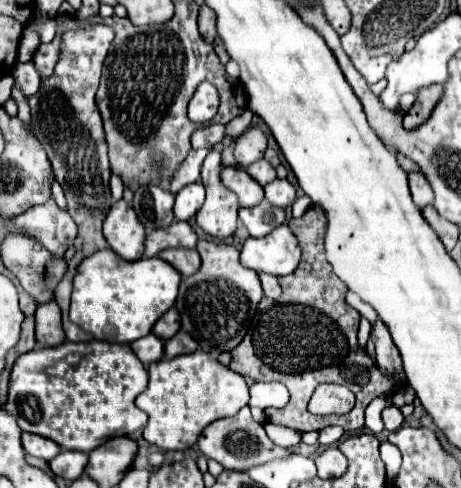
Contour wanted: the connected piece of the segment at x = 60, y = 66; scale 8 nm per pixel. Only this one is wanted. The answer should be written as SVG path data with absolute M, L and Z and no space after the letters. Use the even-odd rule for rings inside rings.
M88 24L85 28L66 31L63 51L53 75L43 79L41 89L27 101L31 107L31 127L53 165L55 179L65 191L69 215L79 227L85 255L107 249L101 223L113 205L109 193L111 169L107 161L107 143L103 137L101 115L95 105L95 93L114 36L113 29L103 24Z

